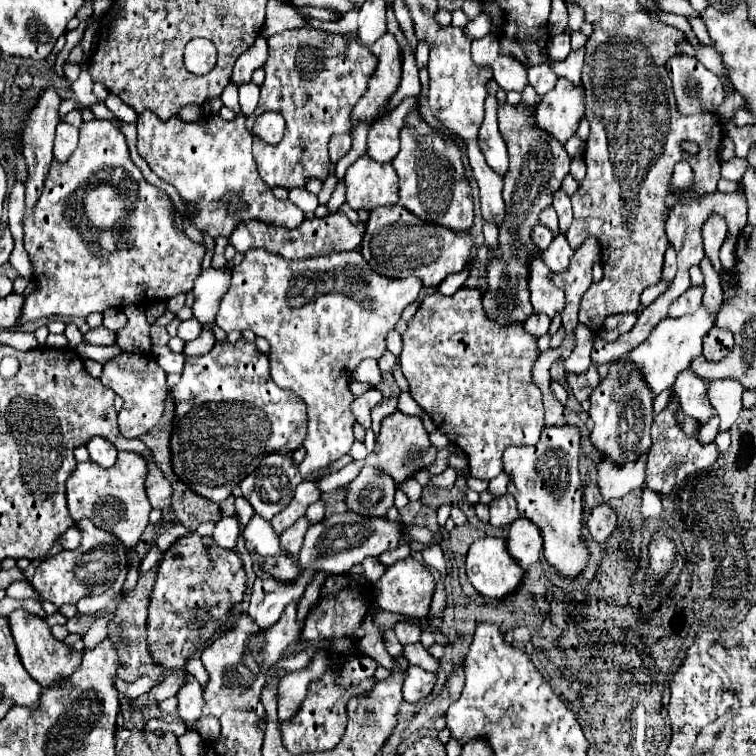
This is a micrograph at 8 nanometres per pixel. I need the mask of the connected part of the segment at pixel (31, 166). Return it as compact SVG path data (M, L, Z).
M47 86L45 92L41 94L37 106L31 112L31 122L27 124L25 134L23 134L23 142L25 142L23 156L25 156L25 162L27 162L27 170L29 170L29 178L25 182L25 206L27 208L33 208L37 204L37 200L43 192L45 176L47 176L47 172L51 168L51 162L53 162L53 138L55 138L55 126L59 124L59 118L57 118L59 102L61 102L61 98L55 92L55 88Z

